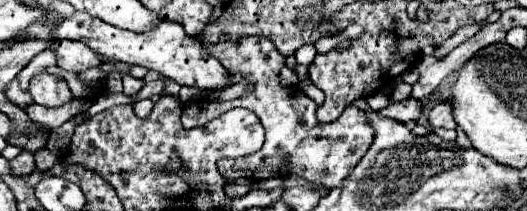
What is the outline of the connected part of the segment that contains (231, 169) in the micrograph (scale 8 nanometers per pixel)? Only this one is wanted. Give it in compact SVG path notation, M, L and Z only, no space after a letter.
M243 37L241 41L225 41L221 45L203 45L203 49L221 61L223 67L231 67L230 74L241 73L246 80L251 80L249 93L241 95L233 101L193 101L183 107L181 125L185 129L203 127L211 119L223 115L235 107L249 107L261 121L265 129L263 147L249 155L237 159L221 159L217 161L217 169L223 177L247 177L247 179L269 179L269 177L285 177L289 173L297 173L317 187L335 189L349 177L361 157L367 153L373 141L373 129L357 107L347 107L337 121L319 123L315 117L317 103L309 99L299 87L283 87L279 83L279 71L285 65L285 57L277 53L275 45L265 37Z

